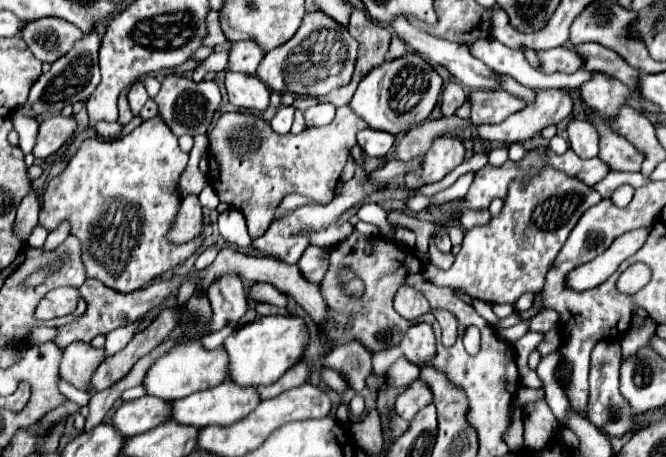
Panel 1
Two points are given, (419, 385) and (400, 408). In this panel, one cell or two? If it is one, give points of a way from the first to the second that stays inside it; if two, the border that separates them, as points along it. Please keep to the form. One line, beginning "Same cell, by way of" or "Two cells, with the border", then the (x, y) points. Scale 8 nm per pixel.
Same cell, by way of (410, 396)

